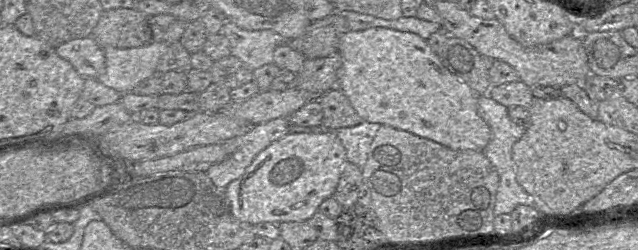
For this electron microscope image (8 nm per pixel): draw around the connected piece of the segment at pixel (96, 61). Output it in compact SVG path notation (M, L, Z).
M92 36L66 41L55 48L83 77L97 78L105 69L105 54Z

